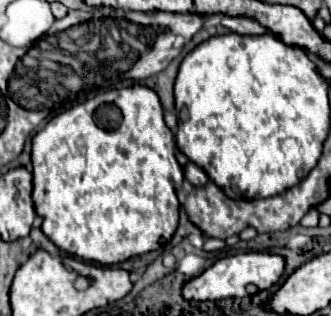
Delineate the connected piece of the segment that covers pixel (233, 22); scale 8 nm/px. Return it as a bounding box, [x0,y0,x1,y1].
[221,16,267,34]

